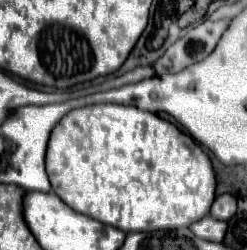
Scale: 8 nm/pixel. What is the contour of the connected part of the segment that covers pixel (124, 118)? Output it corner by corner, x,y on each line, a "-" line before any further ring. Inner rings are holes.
94,104
94,106
86,106
86,108
76,108
70,114
66,114
56,128
52,130
50,136
50,144
48,144
48,154
46,154
46,170
48,170
48,178
52,184
52,192
56,196
60,196
62,202
66,202
70,208
74,208
80,214
86,214
102,224
114,226
118,230
124,232
150,232
150,230
176,230
176,228
184,228
190,226
192,222
198,222
198,218
204,218
210,212
210,206
216,198
216,174
212,168
212,162
208,158
208,154
194,142
194,138
190,134
184,134
182,130
178,130
172,122
162,120
160,116
152,114
152,112
144,112
140,108
134,106
122,106
122,104

